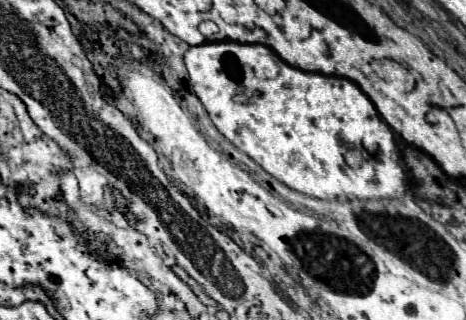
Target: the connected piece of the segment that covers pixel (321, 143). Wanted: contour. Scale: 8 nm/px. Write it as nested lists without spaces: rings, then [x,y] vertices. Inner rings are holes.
[[[207,42],[207,44],[199,44],[199,46],[191,46],[187,52],[185,52],[185,64],[187,64],[187,70],[189,70],[189,76],[191,76],[191,86],[197,94],[197,98],[203,102],[203,106],[207,108],[209,112],[209,118],[213,120],[213,124],[217,126],[217,130],[233,144],[237,146],[241,152],[249,154],[259,166],[263,166],[273,178],[277,178],[279,182],[283,182],[285,186],[301,192],[301,194],[307,194],[307,196],[313,196],[313,198],[321,198],[321,200],[335,200],[335,198],[347,198],[347,200],[371,200],[371,198],[383,198],[383,200],[391,200],[391,198],[399,198],[403,194],[407,194],[411,190],[411,178],[407,178],[407,168],[403,166],[401,158],[403,158],[403,152],[401,152],[401,146],[397,144],[397,136],[395,132],[391,132],[389,124],[383,122],[381,114],[377,112],[377,108],[373,106],[373,102],[369,100],[369,96],[351,80],[347,78],[341,78],[341,76],[325,76],[325,74],[313,74],[313,72],[305,72],[305,70],[299,70],[299,68],[293,68],[289,66],[287,62],[279,60],[277,58],[277,64],[281,68],[279,76],[275,80],[263,80],[257,76],[255,68],[257,68],[257,56],[263,56],[263,52],[271,52],[269,48],[263,48],[263,44],[239,44],[239,42]],[[237,88],[245,88],[243,94],[247,98],[247,102],[235,102],[233,96],[237,92]]]

